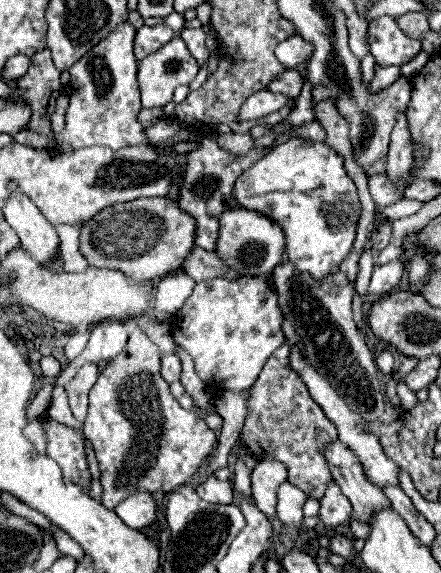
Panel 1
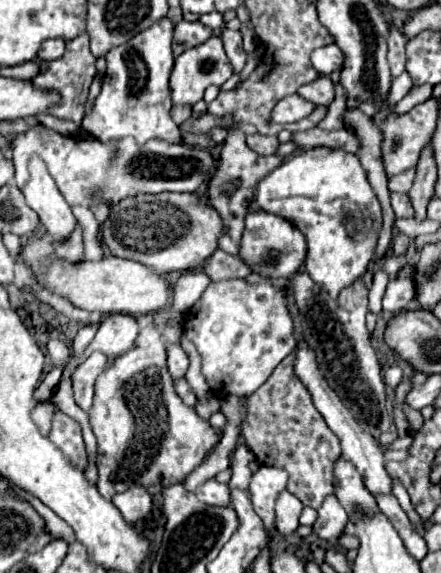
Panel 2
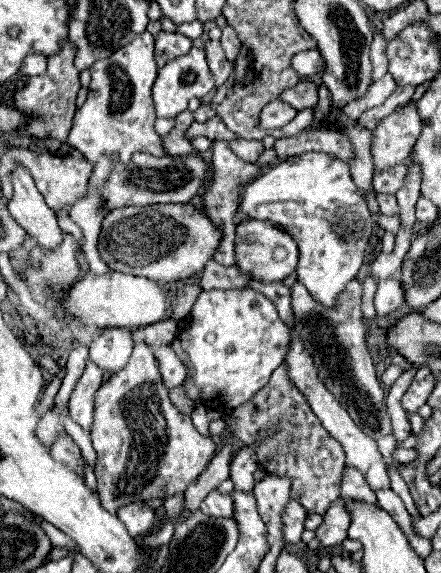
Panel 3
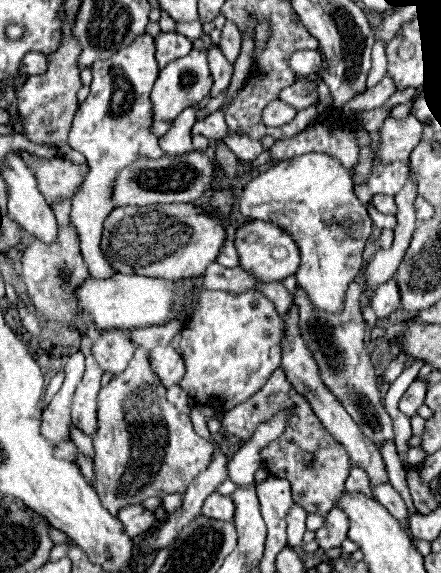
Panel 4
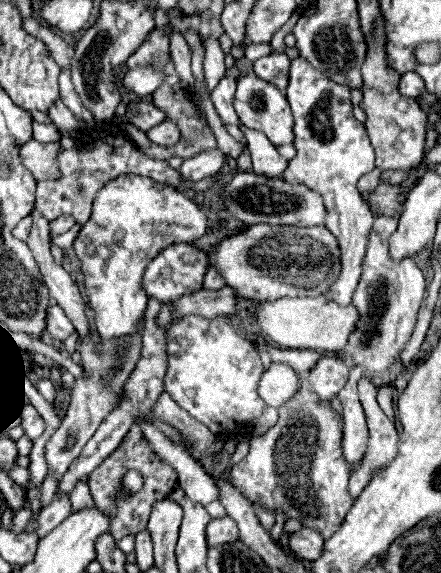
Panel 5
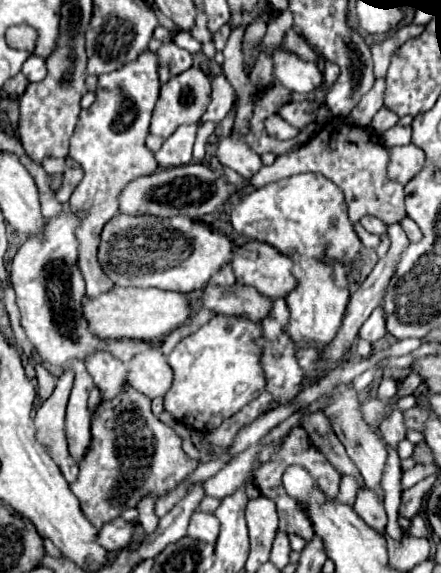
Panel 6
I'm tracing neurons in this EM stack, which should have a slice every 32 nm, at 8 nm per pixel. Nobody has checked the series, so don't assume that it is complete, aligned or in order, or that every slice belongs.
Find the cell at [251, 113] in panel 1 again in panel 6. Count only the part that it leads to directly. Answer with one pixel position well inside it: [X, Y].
[276, 127]

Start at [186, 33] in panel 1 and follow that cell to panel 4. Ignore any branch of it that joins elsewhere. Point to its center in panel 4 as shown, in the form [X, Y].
[222, 71]

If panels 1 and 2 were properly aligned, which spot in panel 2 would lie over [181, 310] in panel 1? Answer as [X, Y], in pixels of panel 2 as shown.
[194, 307]

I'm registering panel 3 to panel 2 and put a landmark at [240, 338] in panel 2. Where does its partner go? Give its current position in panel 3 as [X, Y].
[235, 346]

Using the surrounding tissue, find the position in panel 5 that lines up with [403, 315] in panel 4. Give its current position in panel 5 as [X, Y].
[39, 335]

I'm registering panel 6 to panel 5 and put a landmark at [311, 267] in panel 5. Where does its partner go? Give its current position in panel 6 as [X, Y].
[126, 257]

